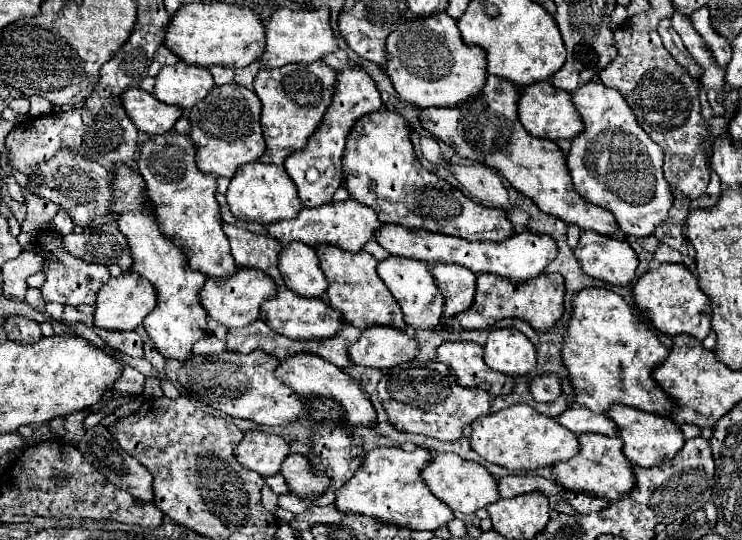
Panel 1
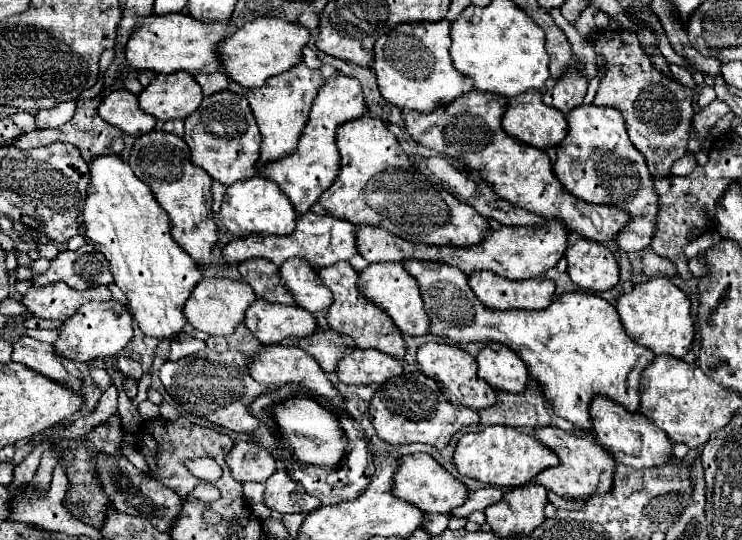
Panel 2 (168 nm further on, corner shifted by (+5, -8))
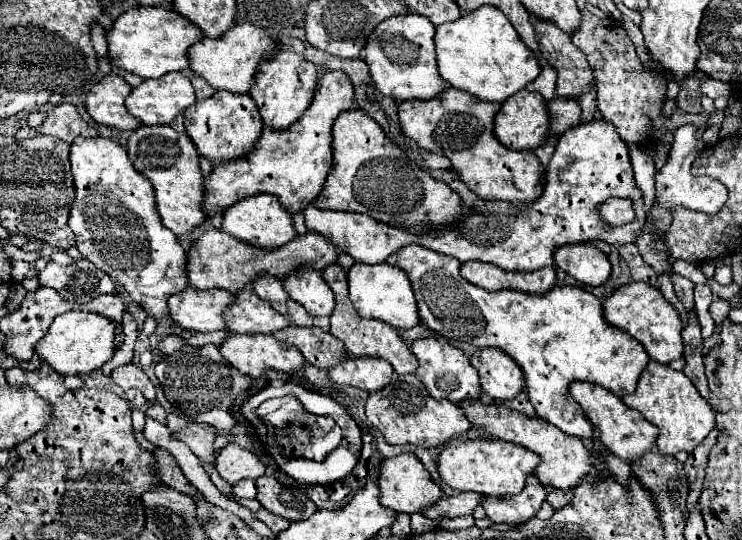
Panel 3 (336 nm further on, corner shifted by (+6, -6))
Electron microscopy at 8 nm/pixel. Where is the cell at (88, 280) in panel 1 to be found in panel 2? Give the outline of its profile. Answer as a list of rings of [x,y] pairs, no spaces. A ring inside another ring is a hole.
[[[52,282],[42,288],[30,288],[22,300],[34,316],[48,320],[68,320],[76,310],[90,300],[108,300],[112,294],[108,286],[90,286],[86,290],[74,290],[64,282]]]

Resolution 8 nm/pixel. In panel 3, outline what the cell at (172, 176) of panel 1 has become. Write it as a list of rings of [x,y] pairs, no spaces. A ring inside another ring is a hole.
[[[139,126],[127,140],[129,160],[147,176],[155,188],[155,208],[161,214],[161,222],[177,236],[193,232],[205,222],[201,210],[201,198],[205,194],[203,174],[199,168],[199,152],[185,132],[177,132],[171,126]]]

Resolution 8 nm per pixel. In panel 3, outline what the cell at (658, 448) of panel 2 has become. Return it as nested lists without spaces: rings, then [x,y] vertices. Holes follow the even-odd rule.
[[[573,382],[569,386],[569,394],[583,408],[589,422],[599,430],[599,438],[603,446],[615,456],[619,456],[621,460],[633,462],[633,458],[639,458],[639,454],[645,454],[645,450],[655,448],[657,428],[653,428],[653,424],[647,422],[637,410],[625,406],[617,394],[589,382]]]

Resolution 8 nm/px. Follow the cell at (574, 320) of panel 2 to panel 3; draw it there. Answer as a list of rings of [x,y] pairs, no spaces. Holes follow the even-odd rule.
[[[416,244],[397,250],[397,254],[391,254],[387,262],[391,266],[399,266],[409,276],[413,292],[415,292],[415,300],[419,306],[421,324],[427,324],[427,328],[431,328],[433,332],[449,340],[467,342],[477,348],[499,348],[505,354],[509,354],[521,366],[525,374],[527,396],[537,416],[557,426],[561,432],[581,438],[583,442],[589,442],[593,438],[593,426],[583,416],[581,406],[577,406],[577,402],[571,400],[569,384],[577,380],[597,382],[599,386],[623,398],[625,394],[631,394],[635,390],[637,380],[649,362],[645,348],[635,338],[629,338],[629,334],[625,334],[623,330],[617,330],[615,326],[609,326],[603,320],[601,300],[579,286],[553,286],[545,294],[521,294],[517,290],[487,292],[467,282],[465,278],[461,278],[459,262],[455,258],[437,254],[429,248]]]

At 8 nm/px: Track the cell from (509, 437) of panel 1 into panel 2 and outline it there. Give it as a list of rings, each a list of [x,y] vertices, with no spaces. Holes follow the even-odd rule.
[[[488,426],[480,432],[472,432],[472,434],[464,434],[458,440],[456,452],[454,452],[454,464],[458,466],[460,474],[466,474],[470,478],[476,478],[484,484],[490,486],[500,486],[500,488],[518,488],[528,484],[530,480],[534,480],[544,468],[556,466],[558,464],[558,456],[544,446],[540,440],[536,440],[534,436],[520,432],[514,426]]]

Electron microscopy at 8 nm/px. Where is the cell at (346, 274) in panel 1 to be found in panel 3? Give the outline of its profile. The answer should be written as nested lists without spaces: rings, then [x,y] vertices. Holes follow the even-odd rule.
[[[329,264],[321,274],[323,274],[325,282],[329,284],[329,288],[335,292],[335,302],[337,302],[337,306],[331,314],[331,330],[329,332],[345,344],[347,352],[351,356],[357,356],[357,358],[361,358],[361,356],[383,358],[393,366],[393,370],[397,374],[413,374],[417,370],[417,358],[411,354],[407,344],[399,338],[399,332],[385,322],[361,318],[357,314],[357,310],[353,308],[353,304],[349,300],[349,294],[347,294],[347,278],[345,278],[347,272],[339,264]]]

